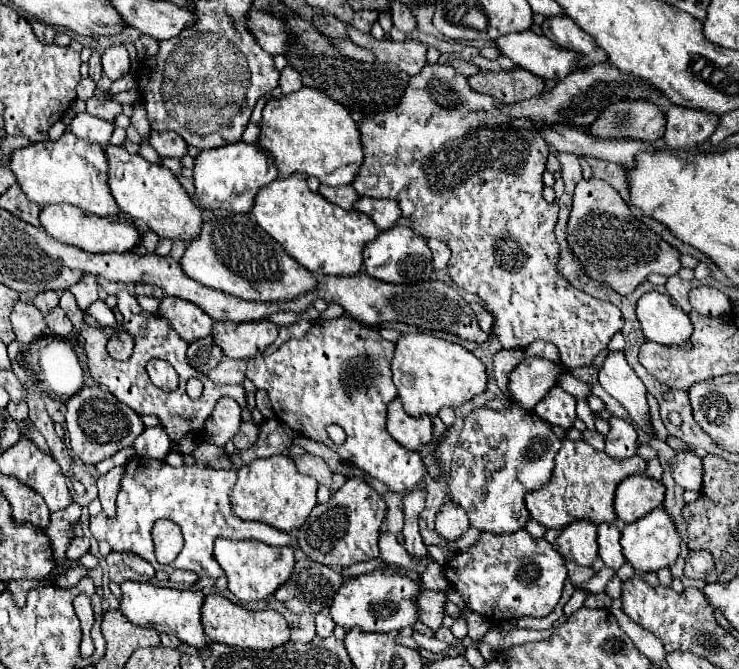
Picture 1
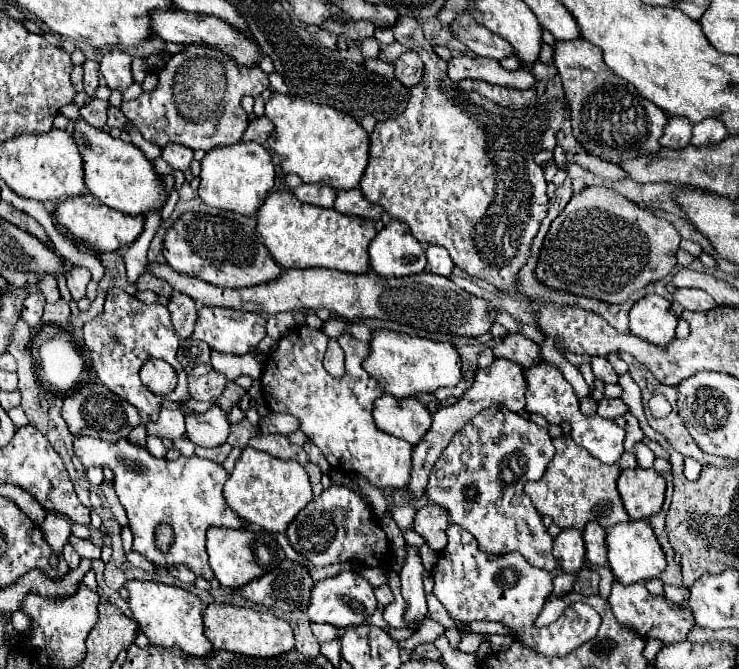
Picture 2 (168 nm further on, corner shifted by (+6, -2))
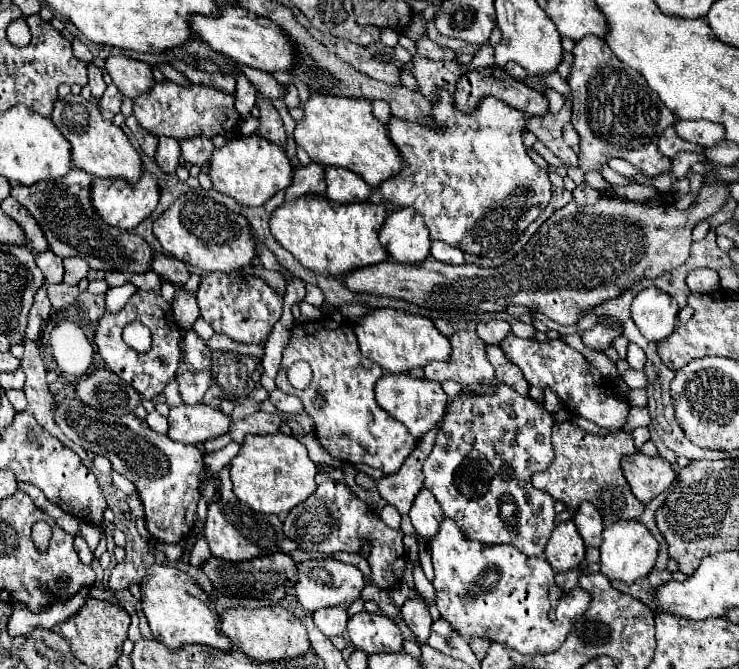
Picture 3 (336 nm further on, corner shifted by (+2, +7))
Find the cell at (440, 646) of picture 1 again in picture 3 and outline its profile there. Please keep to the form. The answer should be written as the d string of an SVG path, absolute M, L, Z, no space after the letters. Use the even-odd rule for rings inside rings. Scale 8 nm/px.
M327 607L327 609L319 609L313 613L313 621L315 625L331 639L337 635L345 635L347 631L347 619L349 613L341 607Z

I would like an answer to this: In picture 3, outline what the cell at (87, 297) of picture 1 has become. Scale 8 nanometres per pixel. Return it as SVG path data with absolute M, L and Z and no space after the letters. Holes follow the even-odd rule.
M65 257L63 259L63 265L65 265L65 277L63 277L63 283L67 285L77 285L81 279L87 277L89 273L89 263L81 257Z

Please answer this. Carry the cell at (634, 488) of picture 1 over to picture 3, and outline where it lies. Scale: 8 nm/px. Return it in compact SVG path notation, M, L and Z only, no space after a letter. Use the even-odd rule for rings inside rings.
M643 453L629 455L621 461L623 475L633 495L647 505L651 499L669 489L675 479L675 471L663 457L647 457Z

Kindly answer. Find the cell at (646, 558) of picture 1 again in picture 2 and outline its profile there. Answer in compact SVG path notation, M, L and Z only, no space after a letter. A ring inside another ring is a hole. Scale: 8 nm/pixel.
M629 520L625 524L613 526L607 536L607 562L617 582L621 584L635 584L635 582L647 582L651 578L657 578L665 570L665 554L649 526L647 520Z

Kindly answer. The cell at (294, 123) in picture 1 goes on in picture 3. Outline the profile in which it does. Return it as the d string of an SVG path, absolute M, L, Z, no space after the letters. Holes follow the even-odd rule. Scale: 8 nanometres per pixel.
M311 95L303 105L303 119L293 131L297 147L305 149L311 161L325 167L343 167L359 173L371 187L377 187L387 177L393 177L403 167L403 161L387 137L387 129L371 113L371 103L349 97Z

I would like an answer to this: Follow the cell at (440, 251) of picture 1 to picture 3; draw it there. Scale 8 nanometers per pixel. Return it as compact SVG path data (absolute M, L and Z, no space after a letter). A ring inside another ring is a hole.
M433 241L431 255L441 263L449 263L449 265L461 265L463 263L463 251L449 245L449 243L443 243L443 241Z

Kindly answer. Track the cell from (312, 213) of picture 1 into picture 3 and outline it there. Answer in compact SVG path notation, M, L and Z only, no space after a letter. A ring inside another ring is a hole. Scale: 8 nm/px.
M303 195L295 201L285 201L279 205L269 219L269 229L273 237L305 267L327 275L341 277L341 273L353 271L357 267L375 265L387 261L387 251L383 251L377 241L377 233L385 221L385 205L375 203L349 203L333 205L325 195Z

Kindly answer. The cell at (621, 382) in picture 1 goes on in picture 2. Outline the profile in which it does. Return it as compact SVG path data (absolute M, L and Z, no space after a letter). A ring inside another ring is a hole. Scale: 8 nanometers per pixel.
M591 356L591 368L595 378L607 382L607 384L617 384L617 372L613 370L613 366L609 364L609 360L605 356Z

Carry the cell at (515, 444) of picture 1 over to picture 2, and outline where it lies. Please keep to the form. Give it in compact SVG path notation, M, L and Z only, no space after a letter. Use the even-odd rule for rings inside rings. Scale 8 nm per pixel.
M491 406L481 410L453 436L429 474L425 494L429 502L449 512L449 522L471 532L483 552L519 552L531 566L559 574L561 568L553 562L551 554L553 538L541 514L523 494L523 484L539 480L553 454L555 448L545 428L503 406Z

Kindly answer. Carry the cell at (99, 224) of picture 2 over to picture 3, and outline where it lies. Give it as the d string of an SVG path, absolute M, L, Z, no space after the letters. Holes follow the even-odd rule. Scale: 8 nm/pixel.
M143 173L141 181L135 185L129 185L121 179L95 179L91 185L91 203L93 209L103 217L103 221L111 227L119 227L125 231L135 229L143 219L147 219L159 201L159 183L157 177L151 173Z

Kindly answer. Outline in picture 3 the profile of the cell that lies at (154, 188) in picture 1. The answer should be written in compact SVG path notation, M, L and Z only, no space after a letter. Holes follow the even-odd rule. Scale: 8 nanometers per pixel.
M71 93L65 99L57 99L51 121L71 143L73 165L77 169L83 169L99 179L125 179L129 183L137 183L143 175L143 159L131 145L129 137L113 121L101 117L101 111L93 99L83 99L81 95Z

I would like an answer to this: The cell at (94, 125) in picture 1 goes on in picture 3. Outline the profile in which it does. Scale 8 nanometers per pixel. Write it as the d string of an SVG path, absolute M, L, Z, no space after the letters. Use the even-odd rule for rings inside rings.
M109 85L107 91L103 93L103 97L101 97L97 103L99 103L99 107L101 107L103 111L109 111L109 113L115 115L115 113L121 111L121 109L119 109L119 107L121 107L121 97L123 97L121 91L119 91L115 85Z

